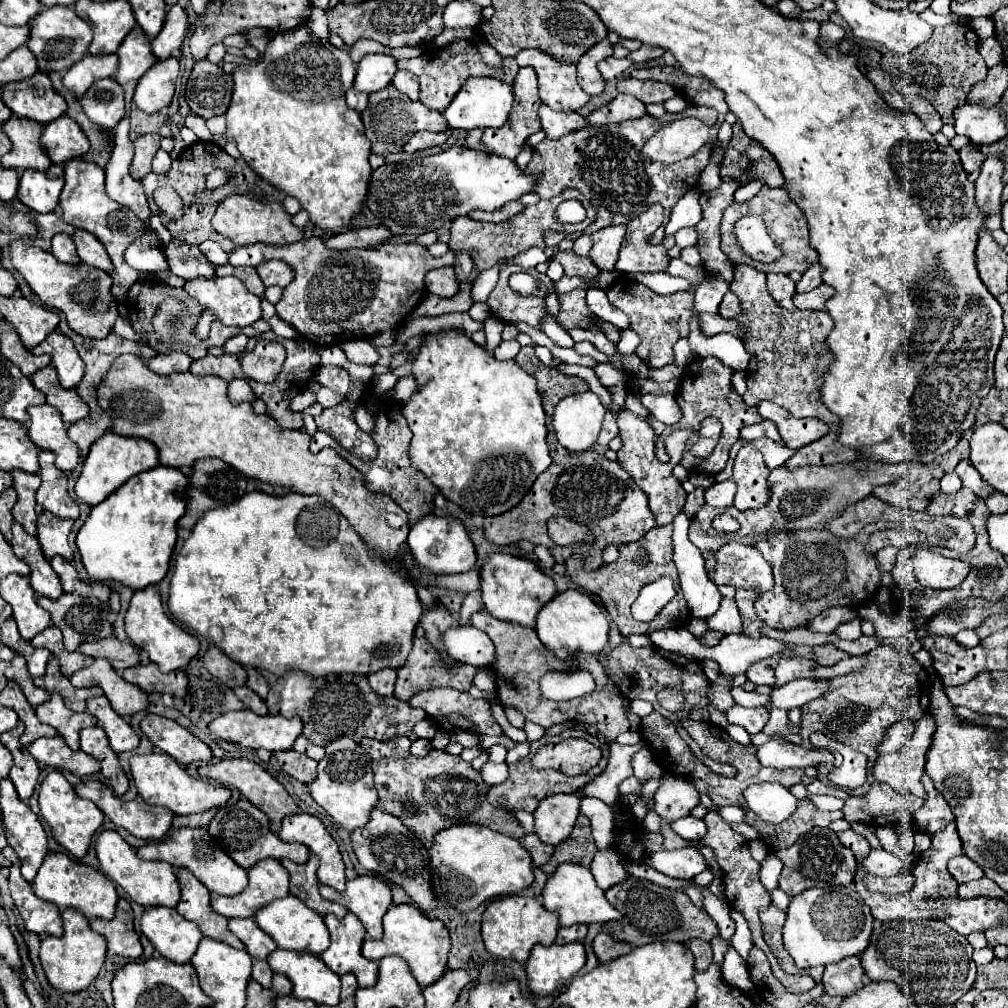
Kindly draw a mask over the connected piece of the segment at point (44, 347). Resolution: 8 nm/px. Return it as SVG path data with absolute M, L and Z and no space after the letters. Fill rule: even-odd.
M59 330L51 332L31 352L33 354L49 354L51 356L53 368L59 372L59 384L61 384L61 388L71 390L71 388L75 388L81 382L85 364L79 358L73 342L67 336L63 336Z

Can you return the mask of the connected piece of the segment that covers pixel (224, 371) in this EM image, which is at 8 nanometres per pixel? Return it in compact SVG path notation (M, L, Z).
M207 354L205 358L193 360L189 372L195 376L203 376L203 374L215 374L215 376L223 376L227 382L235 380L235 378L247 378L245 372L241 370L241 358L243 354L237 356L211 356Z

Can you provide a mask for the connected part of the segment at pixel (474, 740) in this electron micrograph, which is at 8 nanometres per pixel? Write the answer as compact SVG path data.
M470 731L453 732L451 741L461 744L464 748L470 748L479 744L479 736Z

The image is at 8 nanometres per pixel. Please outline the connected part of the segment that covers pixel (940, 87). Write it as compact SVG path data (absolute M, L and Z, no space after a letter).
M951 24L935 28L931 40L909 54L891 54L883 48L883 70L889 70L895 88L901 94L917 94L931 102L943 116L943 122L953 122L955 106L967 100L967 92L987 76L987 66L977 50L979 36L969 24Z

